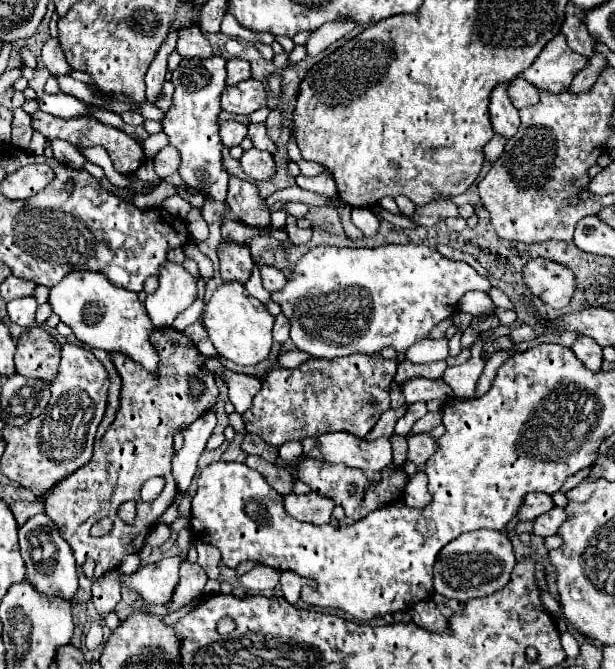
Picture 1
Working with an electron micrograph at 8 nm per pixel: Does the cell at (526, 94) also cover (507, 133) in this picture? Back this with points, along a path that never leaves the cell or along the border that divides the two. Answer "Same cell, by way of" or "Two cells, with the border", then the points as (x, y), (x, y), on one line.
Two cells, with the border (508, 84), (507, 94), (509, 100), (512, 102), (512, 105), (514, 105), (514, 107), (516, 107), (516, 109), (519, 110)

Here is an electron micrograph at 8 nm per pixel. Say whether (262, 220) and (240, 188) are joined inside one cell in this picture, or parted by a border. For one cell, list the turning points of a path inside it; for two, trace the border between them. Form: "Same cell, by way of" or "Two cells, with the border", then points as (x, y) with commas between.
Same cell, by way of (250, 202)

